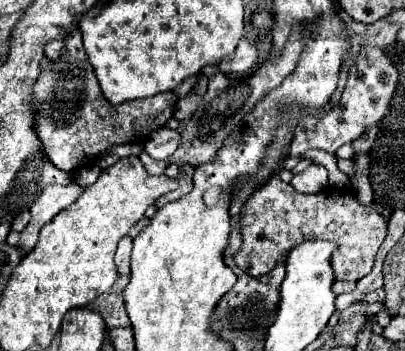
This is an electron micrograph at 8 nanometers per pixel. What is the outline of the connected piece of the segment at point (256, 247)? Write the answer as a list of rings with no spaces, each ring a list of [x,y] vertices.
[[[271,178],[265,186],[261,186],[241,208],[241,220],[239,220],[239,230],[241,230],[241,248],[237,250],[237,254],[233,256],[235,264],[249,270],[249,276],[257,278],[263,274],[269,274],[283,258],[285,254],[289,254],[295,246],[299,246],[301,242],[307,240],[331,240],[337,244],[337,250],[333,252],[331,258],[331,268],[335,274],[335,280],[361,280],[363,276],[367,276],[373,268],[373,260],[375,254],[379,250],[379,246],[383,244],[385,236],[387,236],[387,220],[385,216],[381,216],[375,208],[375,204],[367,204],[363,206],[357,200],[355,190],[351,188],[327,188],[321,190],[319,194],[301,194],[297,192],[291,184],[283,182],[281,178]]]

